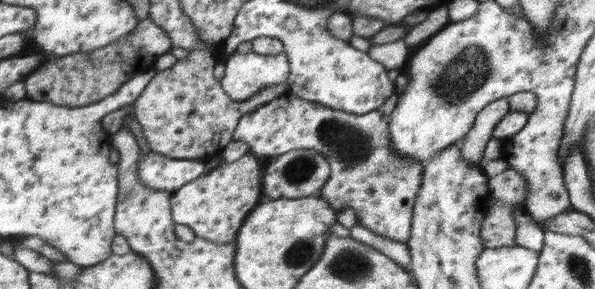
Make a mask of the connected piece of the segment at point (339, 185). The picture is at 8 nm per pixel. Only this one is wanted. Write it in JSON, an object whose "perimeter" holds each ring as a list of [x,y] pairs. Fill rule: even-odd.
{"perimeter":[[[287,91],[253,111],[243,114],[234,129],[232,139],[243,140],[249,146],[250,152],[257,157],[273,158],[296,149],[322,153],[328,161],[330,176],[320,190],[319,196],[326,199],[336,211],[343,206],[352,207],[357,214],[358,223],[365,225],[377,235],[406,243],[410,239],[414,205],[422,184],[425,165],[392,151],[388,119],[389,116],[377,110],[363,115],[334,110]]]}

